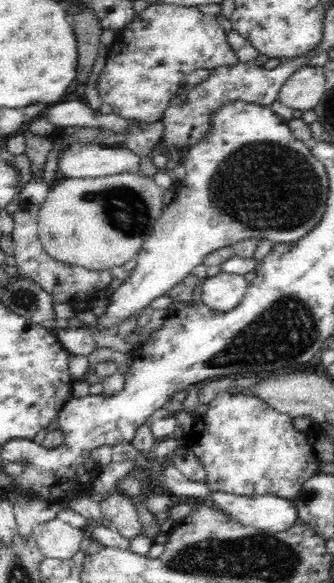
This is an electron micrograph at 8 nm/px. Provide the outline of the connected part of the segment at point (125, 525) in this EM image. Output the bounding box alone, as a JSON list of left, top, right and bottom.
[101,491,143,539]

